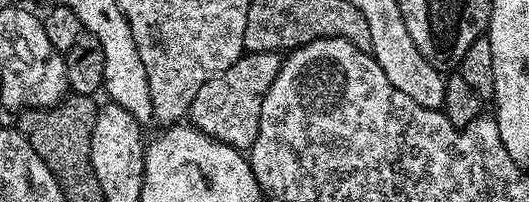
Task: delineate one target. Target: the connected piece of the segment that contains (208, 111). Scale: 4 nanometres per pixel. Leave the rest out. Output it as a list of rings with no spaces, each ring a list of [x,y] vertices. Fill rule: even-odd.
[[[278,51],[243,54],[233,61],[233,65],[229,65],[229,69],[221,69],[217,77],[209,77],[209,81],[197,89],[197,97],[193,97],[189,112],[190,126],[218,143],[236,147],[244,153],[250,152],[261,125],[261,101],[265,101],[265,93],[269,93],[269,85],[273,85],[273,77],[277,77],[282,64],[283,59]]]

